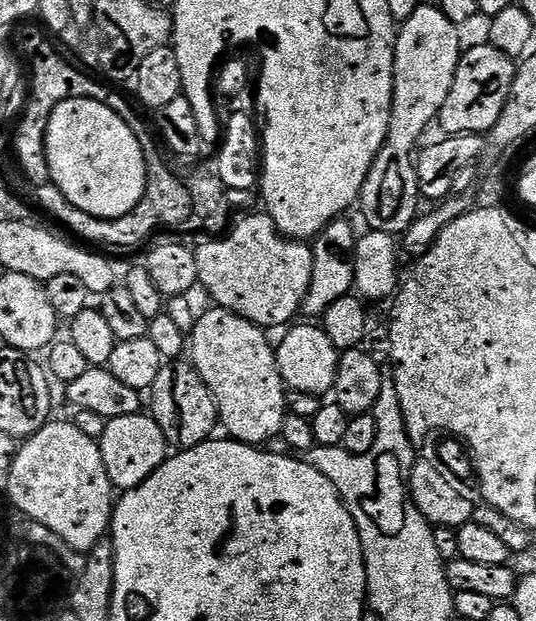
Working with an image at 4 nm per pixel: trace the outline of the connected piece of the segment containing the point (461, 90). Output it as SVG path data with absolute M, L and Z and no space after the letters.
M483 42L477 48L468 48L460 57L449 97L439 112L438 124L445 128L444 132L454 137L465 133L488 134L490 130L493 131L508 104L516 71L514 60L488 42Z

